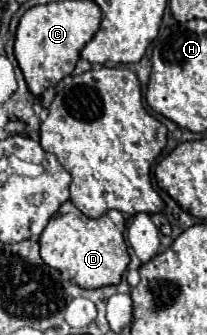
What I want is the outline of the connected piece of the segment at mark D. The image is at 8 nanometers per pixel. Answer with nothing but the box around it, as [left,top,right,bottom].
[40,200,130,288]

